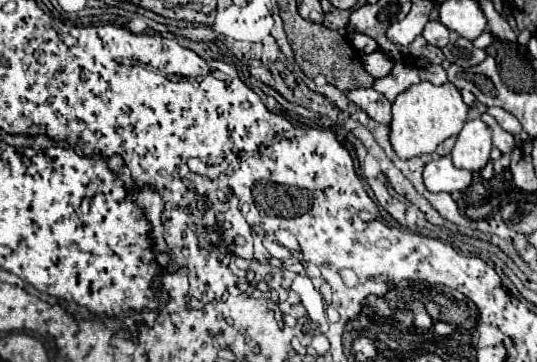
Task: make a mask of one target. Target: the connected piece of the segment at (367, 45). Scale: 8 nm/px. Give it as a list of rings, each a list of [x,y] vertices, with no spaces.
[[[353,33],[351,35],[351,43],[353,43],[353,47],[359,53],[373,53],[373,51],[377,51],[377,43],[371,37],[363,35],[363,33]]]

